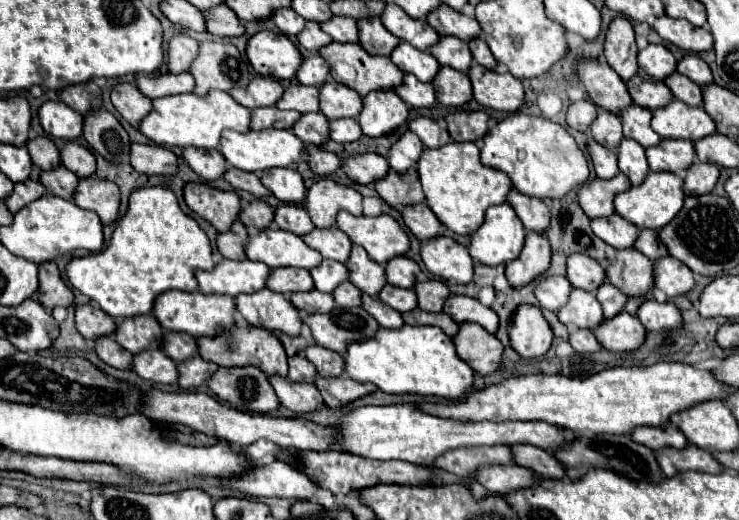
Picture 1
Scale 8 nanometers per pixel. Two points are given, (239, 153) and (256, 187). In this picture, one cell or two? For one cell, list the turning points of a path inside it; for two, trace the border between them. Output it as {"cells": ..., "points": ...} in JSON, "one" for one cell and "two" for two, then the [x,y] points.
{"cells":"two","points":[[229,166],[239,168],[239,170],[244,170],[245,172],[258,173]]}

